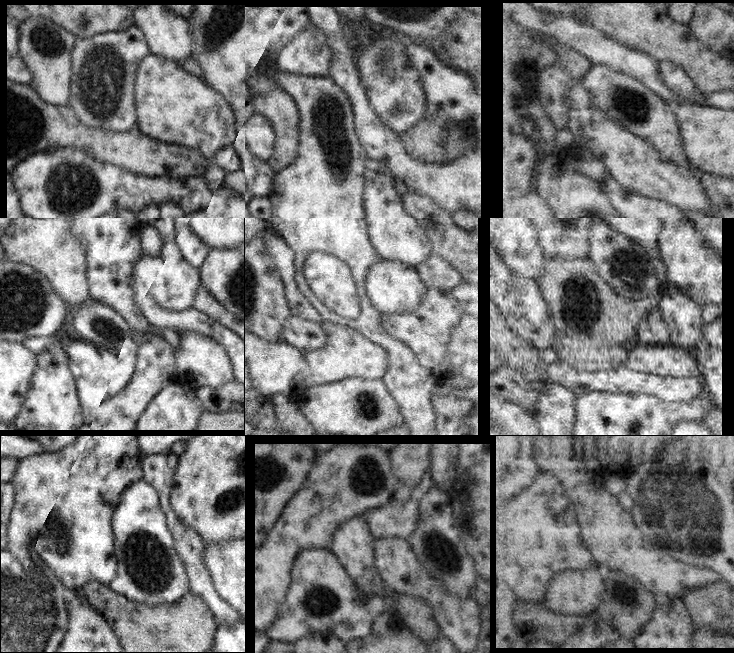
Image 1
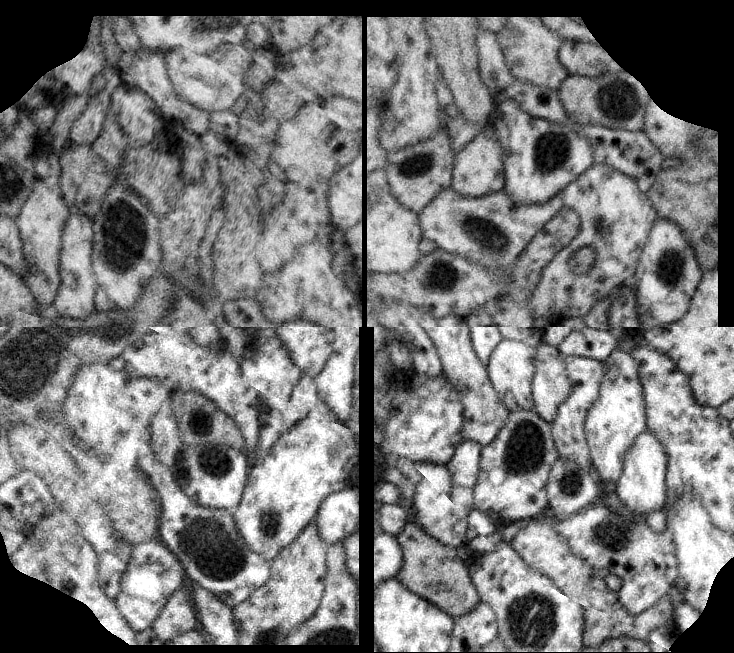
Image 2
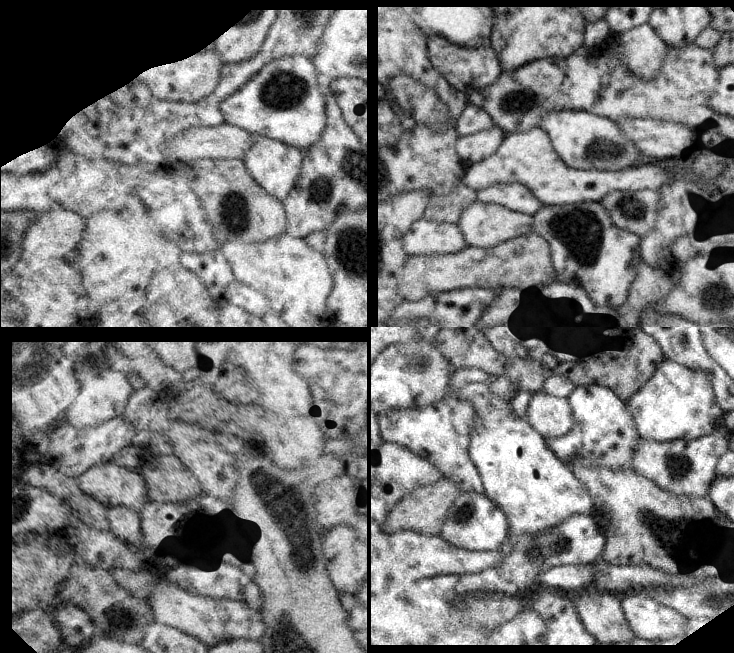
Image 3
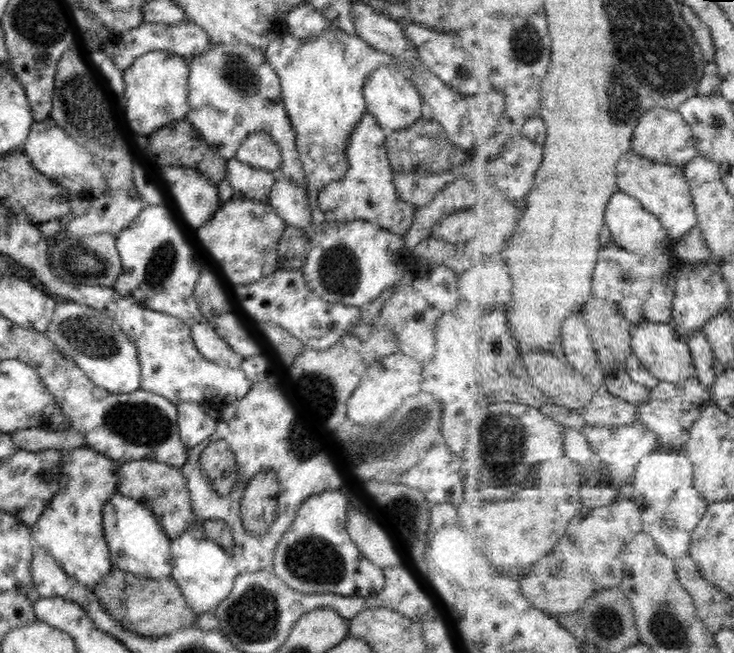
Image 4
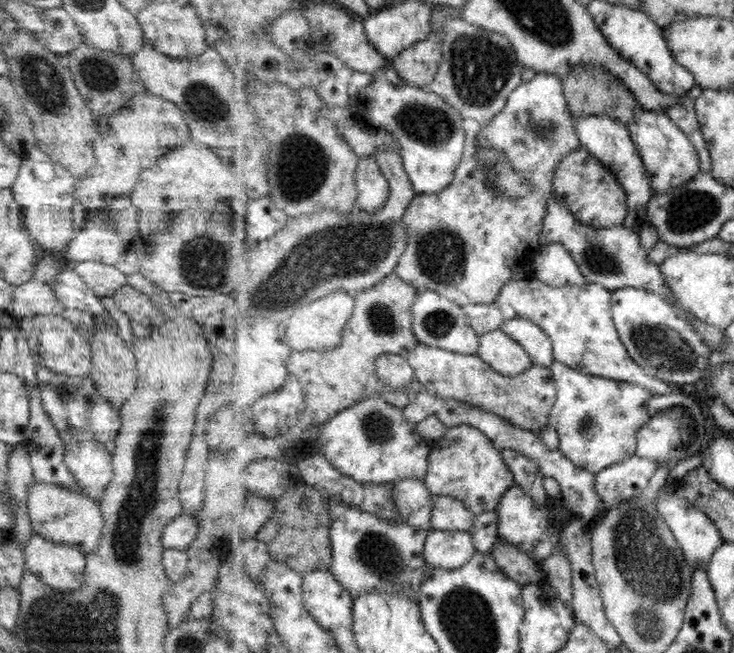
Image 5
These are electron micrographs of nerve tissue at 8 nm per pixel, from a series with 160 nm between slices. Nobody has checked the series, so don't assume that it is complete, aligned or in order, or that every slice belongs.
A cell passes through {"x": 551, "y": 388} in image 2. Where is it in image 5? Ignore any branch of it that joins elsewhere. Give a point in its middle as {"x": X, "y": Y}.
{"x": 539, "y": 348}

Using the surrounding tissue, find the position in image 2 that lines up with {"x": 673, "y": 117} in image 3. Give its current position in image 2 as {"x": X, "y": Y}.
{"x": 669, "y": 510}

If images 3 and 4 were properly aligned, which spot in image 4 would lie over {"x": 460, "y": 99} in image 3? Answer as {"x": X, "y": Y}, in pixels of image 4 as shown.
{"x": 187, "y": 461}

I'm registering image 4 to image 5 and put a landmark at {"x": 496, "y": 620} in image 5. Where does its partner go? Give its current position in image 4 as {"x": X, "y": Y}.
{"x": 214, "y": 81}

